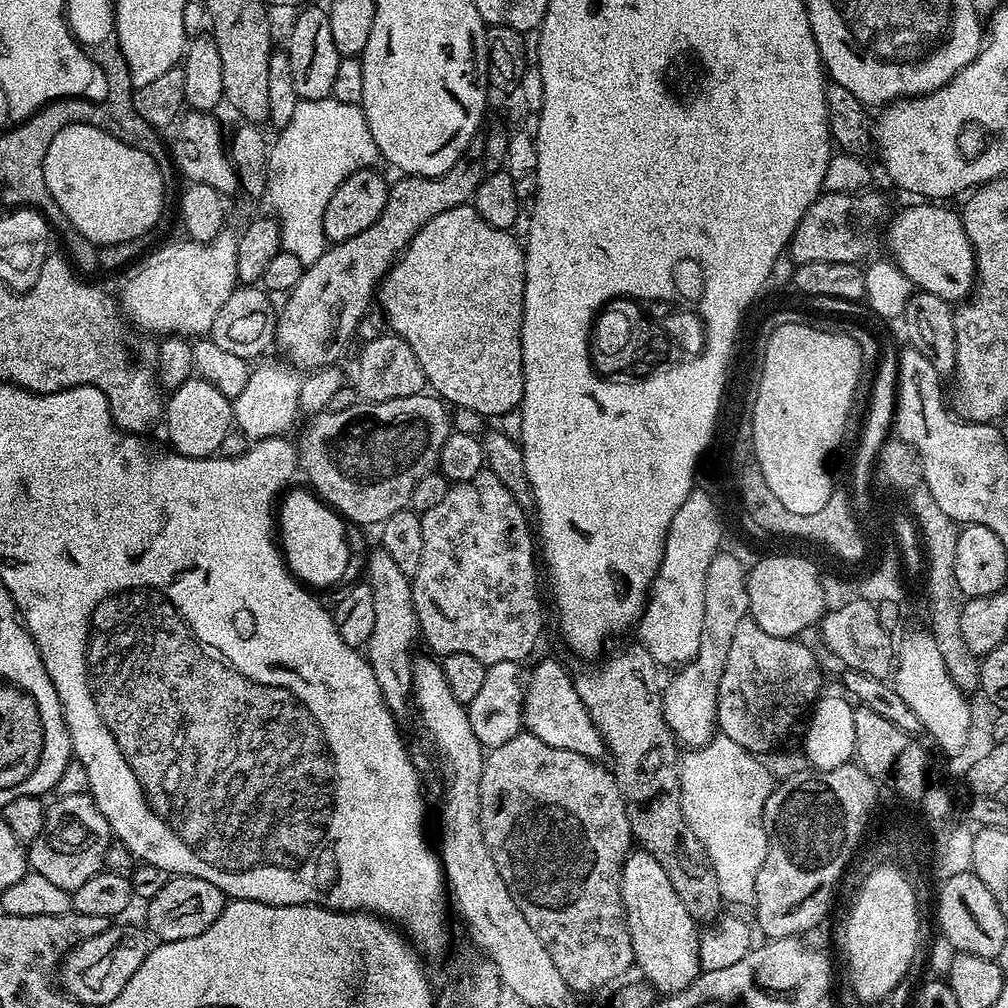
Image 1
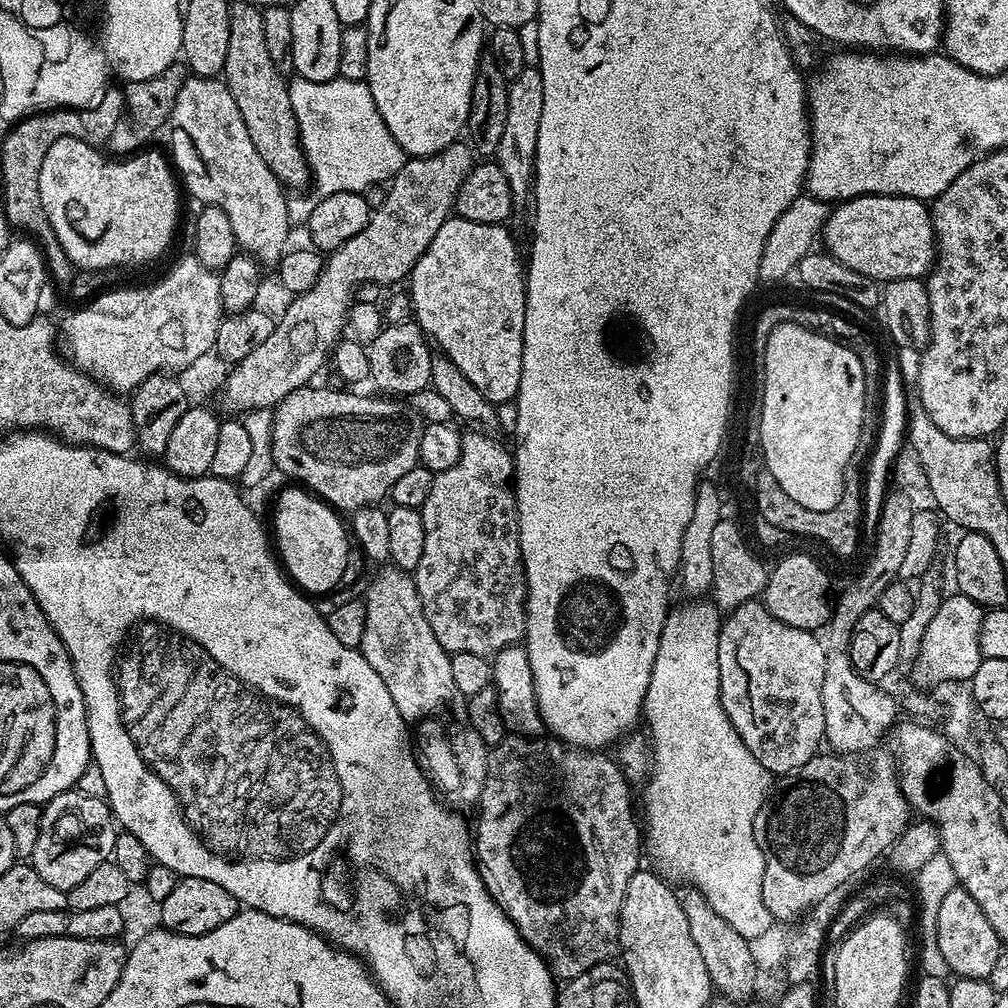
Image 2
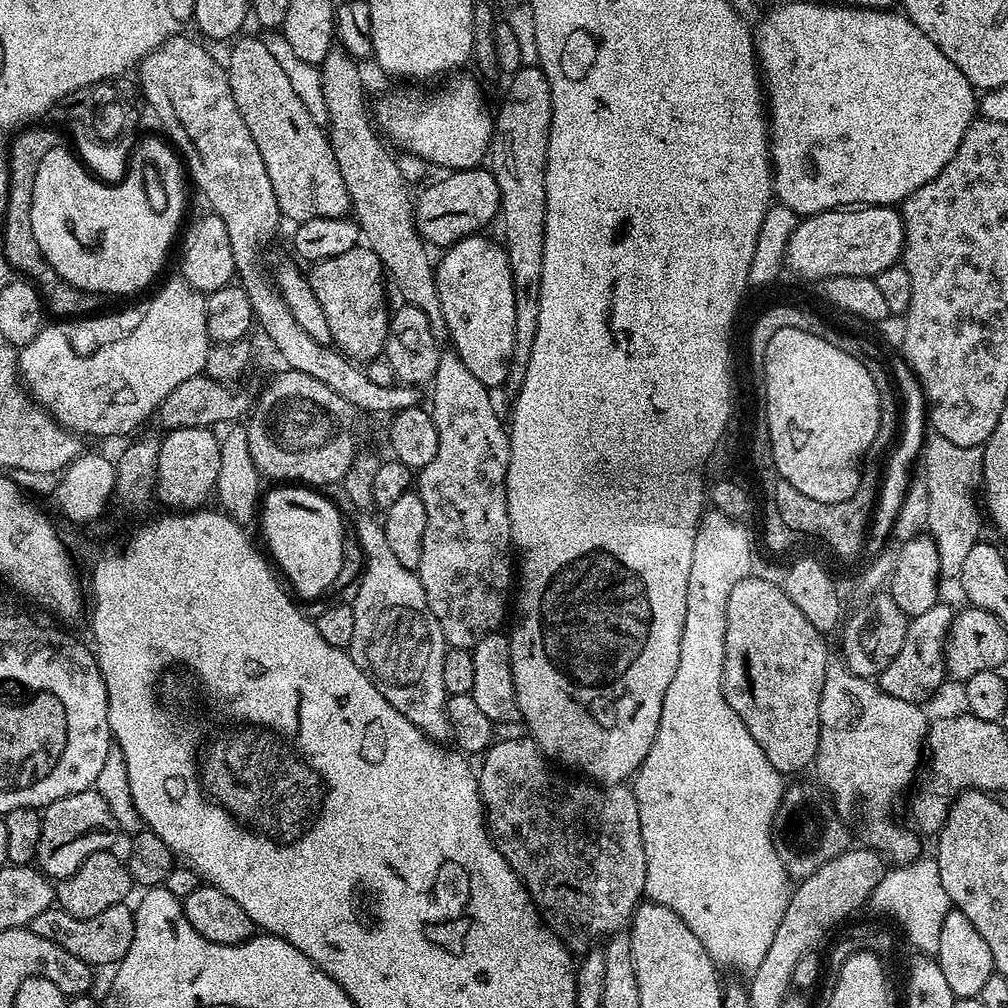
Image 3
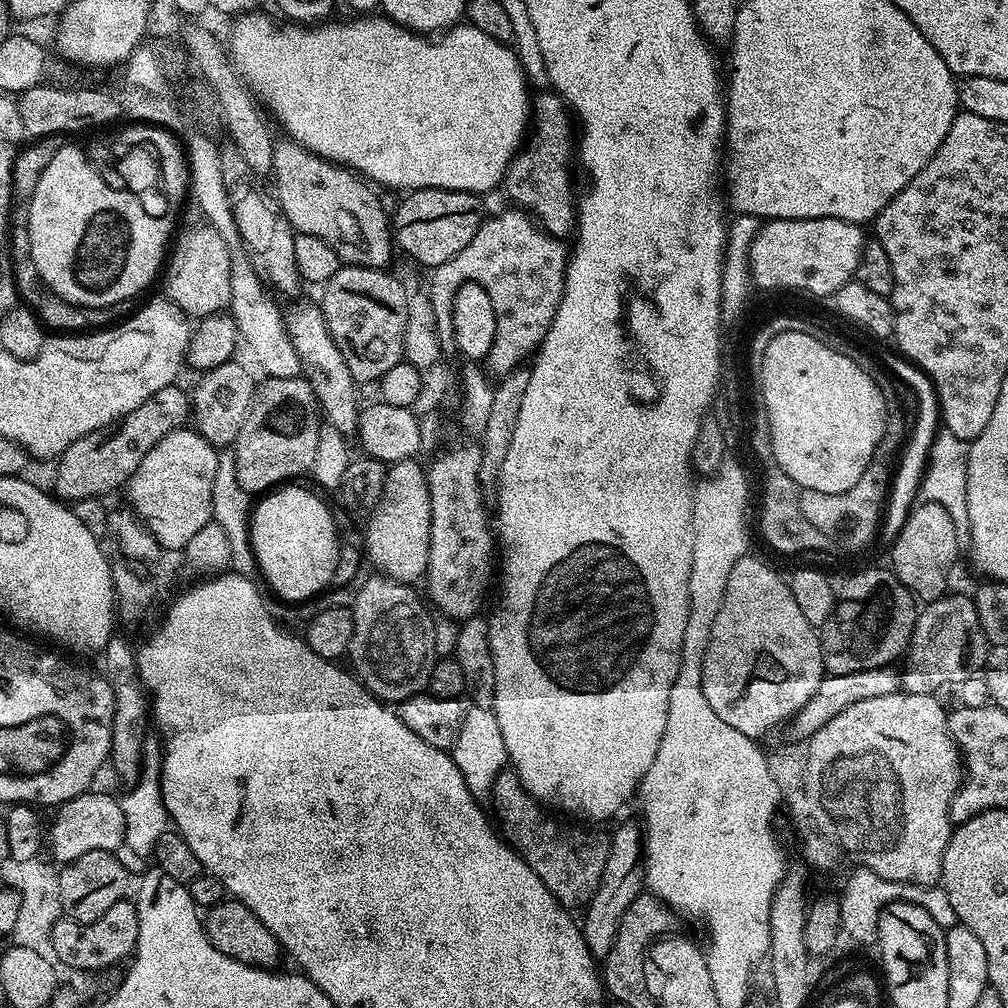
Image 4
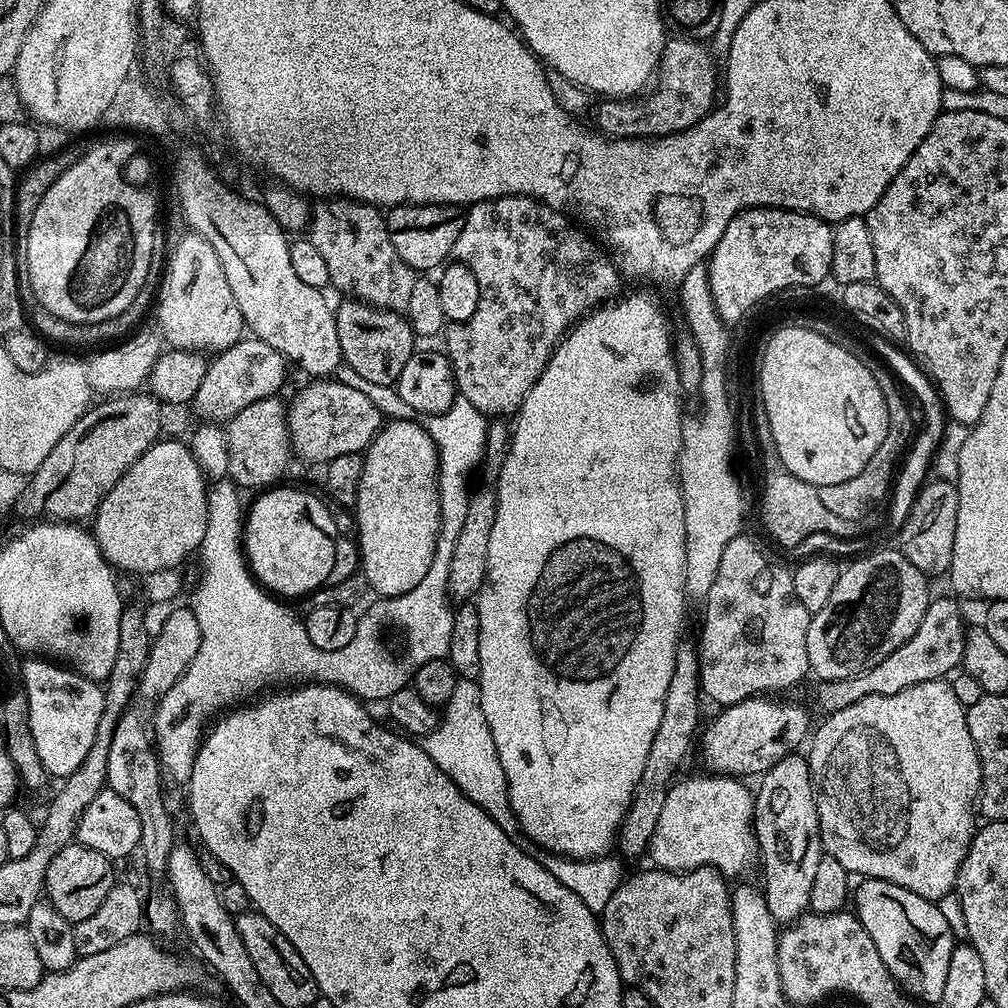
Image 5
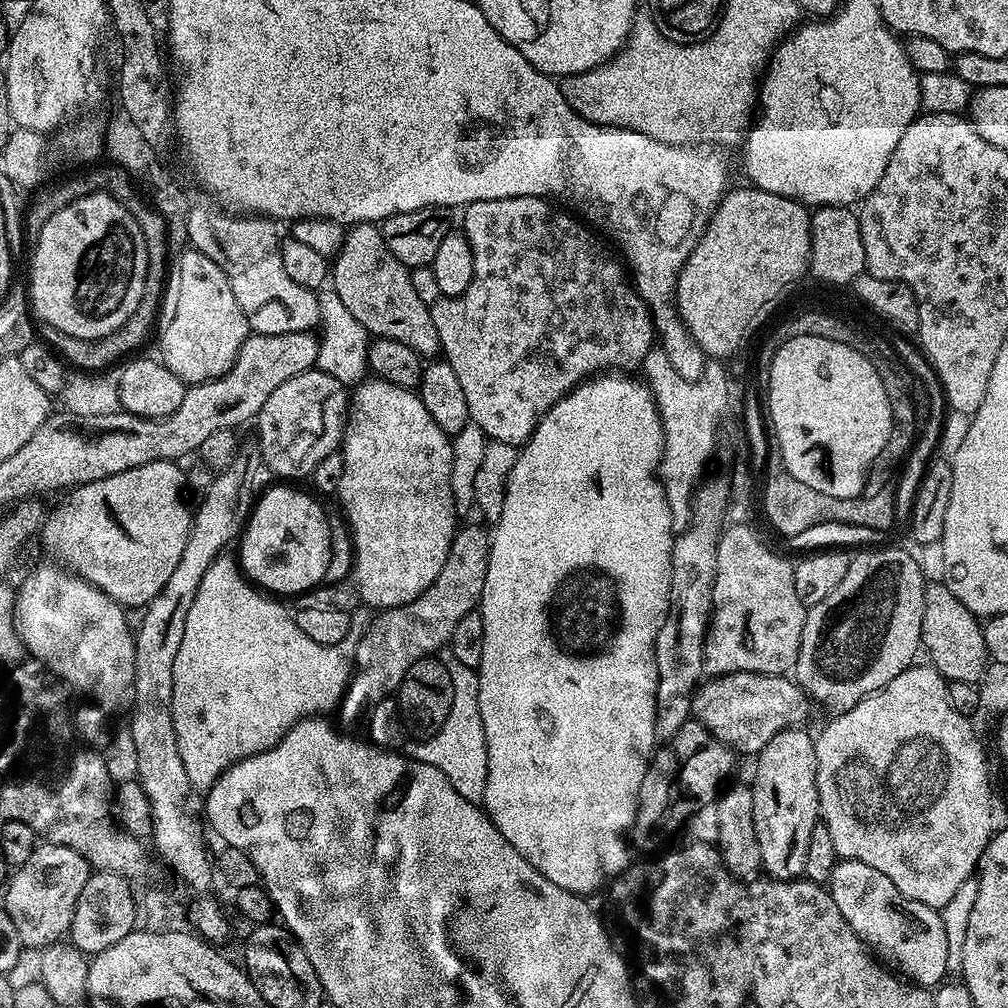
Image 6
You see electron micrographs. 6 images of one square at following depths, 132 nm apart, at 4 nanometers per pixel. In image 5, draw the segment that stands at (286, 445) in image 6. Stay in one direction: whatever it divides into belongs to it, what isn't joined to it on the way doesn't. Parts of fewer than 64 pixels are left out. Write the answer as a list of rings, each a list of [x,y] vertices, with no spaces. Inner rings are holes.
[[[316,378],[287,405],[290,448],[312,464],[327,465],[338,454],[363,453],[380,433],[382,415],[378,407],[359,390],[343,385],[337,378]]]

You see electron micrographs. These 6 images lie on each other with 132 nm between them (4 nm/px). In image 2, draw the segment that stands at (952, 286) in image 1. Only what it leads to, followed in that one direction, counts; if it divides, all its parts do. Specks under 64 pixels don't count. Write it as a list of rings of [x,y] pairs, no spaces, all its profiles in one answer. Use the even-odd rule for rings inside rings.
[[[856,196],[853,200],[839,201],[829,211],[822,227],[823,238],[823,247],[834,258],[838,258],[838,262],[850,266],[850,270],[858,270],[858,274],[866,274],[866,278],[881,282],[927,277],[936,263],[936,231],[929,205],[909,196]]]

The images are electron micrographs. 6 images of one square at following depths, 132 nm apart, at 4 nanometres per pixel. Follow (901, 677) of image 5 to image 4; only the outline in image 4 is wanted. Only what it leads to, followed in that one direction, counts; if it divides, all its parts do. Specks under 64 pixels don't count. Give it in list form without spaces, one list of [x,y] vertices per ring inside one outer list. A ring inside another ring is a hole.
[[[942,595],[919,609],[912,640],[908,643],[906,659],[903,661],[903,691],[930,696],[939,693],[939,688],[944,688],[947,684],[961,684],[966,678],[981,671],[980,667],[988,652],[990,653],[990,645],[978,622],[978,610],[971,595]]]

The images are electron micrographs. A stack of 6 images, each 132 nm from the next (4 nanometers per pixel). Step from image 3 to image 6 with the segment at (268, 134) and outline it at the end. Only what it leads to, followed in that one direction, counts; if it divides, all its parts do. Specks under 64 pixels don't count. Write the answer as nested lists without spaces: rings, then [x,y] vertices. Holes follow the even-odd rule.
[[[353,224],[345,231],[342,246],[336,251],[330,264],[330,287],[338,293],[343,305],[373,337],[402,342],[413,348],[421,358],[435,357],[441,351],[429,305],[424,304],[422,298],[418,298],[411,271],[405,264],[398,262],[394,254],[390,254],[390,246],[386,246],[376,224]]]

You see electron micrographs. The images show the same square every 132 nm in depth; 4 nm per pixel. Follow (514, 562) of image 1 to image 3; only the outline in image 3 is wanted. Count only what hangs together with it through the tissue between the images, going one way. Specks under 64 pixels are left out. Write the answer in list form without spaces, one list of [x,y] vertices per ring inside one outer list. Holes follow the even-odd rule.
[[[455,350],[441,351],[438,370],[430,384],[433,387],[430,415],[434,430],[438,430],[438,454],[418,472],[418,491],[422,506],[426,506],[426,534],[422,534],[418,575],[430,614],[442,626],[445,645],[471,650],[483,636],[501,627],[514,588],[514,545],[506,498],[510,432],[490,406],[489,388],[466,370]]]

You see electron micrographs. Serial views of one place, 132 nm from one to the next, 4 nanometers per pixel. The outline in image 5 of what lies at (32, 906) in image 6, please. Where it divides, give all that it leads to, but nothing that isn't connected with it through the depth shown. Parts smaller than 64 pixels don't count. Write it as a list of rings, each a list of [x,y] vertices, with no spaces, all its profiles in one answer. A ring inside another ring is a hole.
[[[78,843],[67,844],[50,862],[44,879],[44,892],[48,903],[62,914],[73,926],[81,924],[98,906],[102,906],[102,898],[110,894],[113,884],[117,883],[118,876],[113,861],[107,860],[98,850],[90,850]]]

